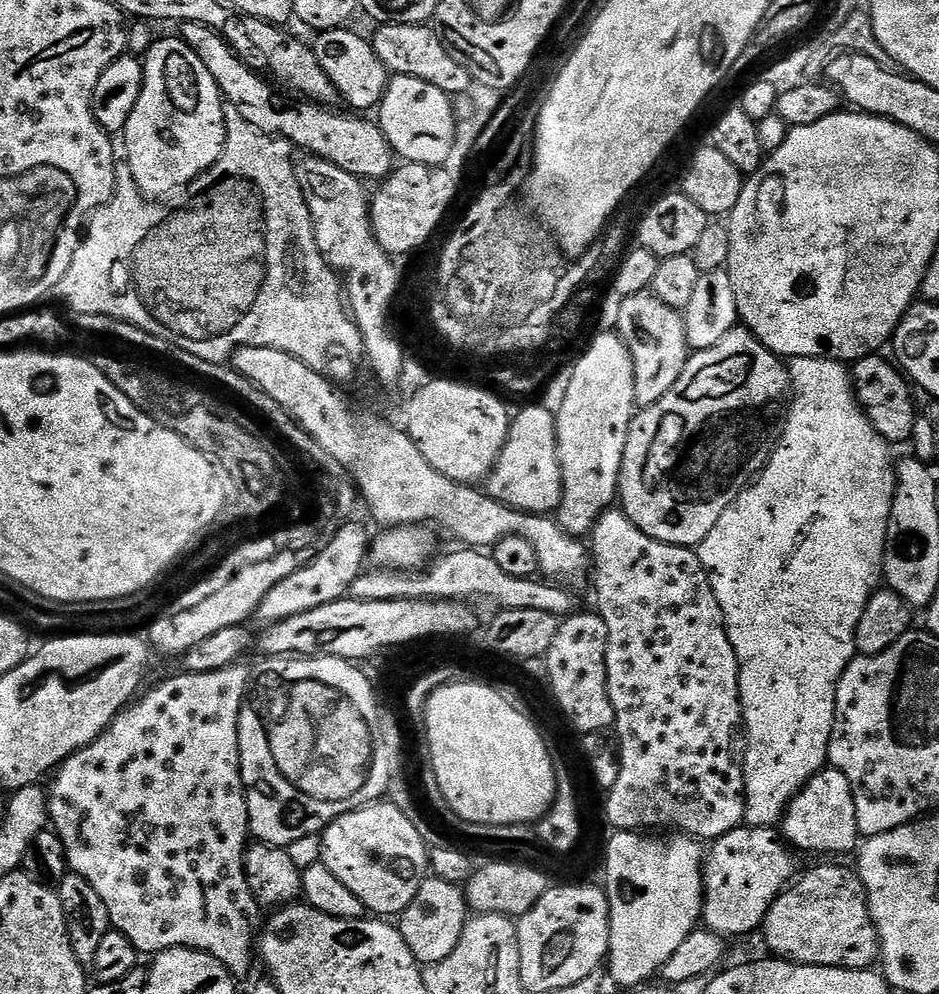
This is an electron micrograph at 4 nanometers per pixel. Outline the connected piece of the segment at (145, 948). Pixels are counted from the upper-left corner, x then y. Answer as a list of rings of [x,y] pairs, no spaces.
[[[237,662],[210,674],[181,671],[180,676],[172,676],[169,680],[154,685],[148,693],[145,691],[139,699],[129,704],[94,743],[78,750],[55,769],[51,777],[52,788],[47,789],[50,824],[66,846],[68,867],[75,875],[86,878],[90,886],[94,886],[98,898],[102,898],[102,903],[106,906],[106,914],[110,914],[112,928],[126,934],[126,938],[130,938],[140,954],[155,954],[171,948],[197,948],[214,957],[234,978],[241,978],[251,970],[258,933],[262,928],[262,909],[250,890],[244,869],[244,854],[250,844],[250,829],[248,803],[244,797],[244,783],[240,773],[238,722],[244,695],[250,687],[250,672],[248,676],[246,665],[247,663]]]

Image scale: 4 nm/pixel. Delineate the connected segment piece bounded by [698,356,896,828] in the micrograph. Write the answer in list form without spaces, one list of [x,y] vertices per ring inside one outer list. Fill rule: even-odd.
[[[801,356],[795,357],[787,365],[788,382],[790,385],[790,403],[786,409],[786,419],[784,422],[784,430],[780,434],[780,442],[776,445],[772,456],[765,464],[763,472],[752,481],[748,487],[742,490],[742,494],[738,494],[738,498],[734,498],[734,502],[730,502],[730,506],[726,506],[726,510],[722,514],[722,518],[718,518],[718,522],[714,522],[714,530],[710,530],[710,534],[706,534],[704,541],[698,545],[698,555],[702,566],[708,571],[708,581],[714,590],[714,598],[718,598],[718,606],[720,612],[724,616],[724,629],[728,631],[730,642],[734,646],[734,654],[738,658],[738,686],[740,687],[740,715],[742,717],[742,740],[748,745],[742,748],[742,763],[744,766],[744,824],[750,828],[776,828],[784,819],[784,811],[787,810],[788,804],[795,798],[801,790],[806,786],[806,782],[810,778],[814,778],[818,773],[824,771],[828,764],[828,743],[830,742],[830,734],[834,730],[834,718],[836,717],[836,687],[842,678],[842,674],[846,670],[846,666],[852,660],[856,659],[858,653],[856,650],[856,627],[862,618],[862,610],[866,610],[866,602],[871,598],[873,592],[877,591],[878,585],[882,580],[882,565],[884,562],[884,547],[886,546],[886,534],[888,533],[888,519],[890,518],[890,510],[892,509],[892,492],[896,489],[896,469],[894,467],[894,459],[888,451],[890,445],[887,440],[874,430],[874,426],[868,421],[868,415],[864,413],[860,403],[856,401],[856,393],[852,386],[852,377],[849,369],[838,360],[822,360],[808,359]]]

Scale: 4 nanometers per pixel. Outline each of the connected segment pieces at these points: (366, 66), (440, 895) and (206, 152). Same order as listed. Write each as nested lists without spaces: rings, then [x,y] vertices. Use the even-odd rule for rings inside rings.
[[[347,27],[329,28],[321,31],[314,43],[316,61],[318,66],[330,78],[330,82],[336,87],[336,95],[341,101],[349,104],[349,109],[360,114],[368,114],[375,109],[388,88],[390,73],[386,65],[378,58],[378,54],[372,49],[369,41],[358,38]]]
[[[426,878],[414,902],[410,902],[410,906],[406,906],[406,910],[400,913],[398,927],[417,964],[427,966],[442,962],[442,958],[450,958],[450,953],[454,951],[454,946],[458,946],[469,919],[470,912],[466,907],[466,896],[461,885]]]
[[[175,38],[176,40],[160,40],[157,39],[149,49],[147,55],[143,57],[142,63],[144,68],[144,86],[142,94],[134,110],[130,114],[130,118],[126,122],[122,133],[124,139],[124,148],[128,151],[128,160],[126,160],[127,167],[132,170],[132,177],[136,183],[140,193],[149,201],[160,202],[163,196],[168,196],[171,192],[176,192],[179,188],[187,186],[191,180],[196,180],[203,177],[216,162],[220,160],[220,155],[224,152],[224,143],[226,142],[226,122],[224,121],[224,106],[225,99],[221,96],[218,86],[214,82],[214,78],[210,78],[210,70],[206,70],[206,66],[202,62],[202,58],[198,58],[198,54],[194,54],[191,46],[182,38]]]

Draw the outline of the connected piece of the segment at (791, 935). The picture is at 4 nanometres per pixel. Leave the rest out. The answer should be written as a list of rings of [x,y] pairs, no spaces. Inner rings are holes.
[[[836,862],[824,863],[828,864],[801,875],[770,906],[762,925],[769,953],[794,964],[871,969],[880,960],[880,939],[860,873],[839,868]]]

